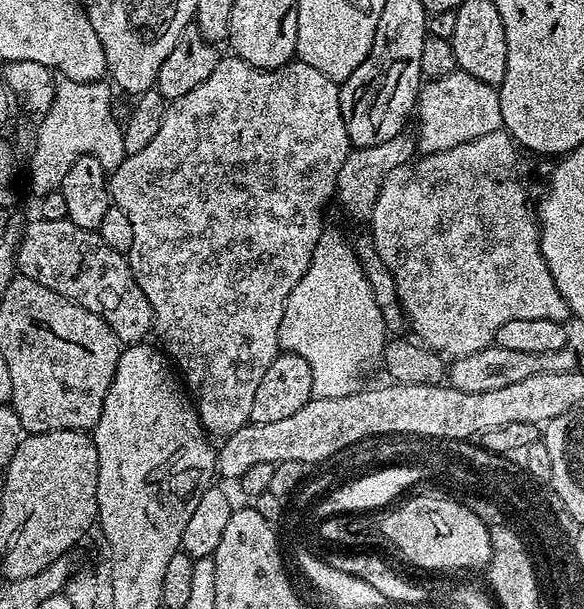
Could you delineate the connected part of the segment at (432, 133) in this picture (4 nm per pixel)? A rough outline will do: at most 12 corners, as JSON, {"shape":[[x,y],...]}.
{"shape":[[463,70],[417,99],[422,152],[502,130],[497,87]]}

